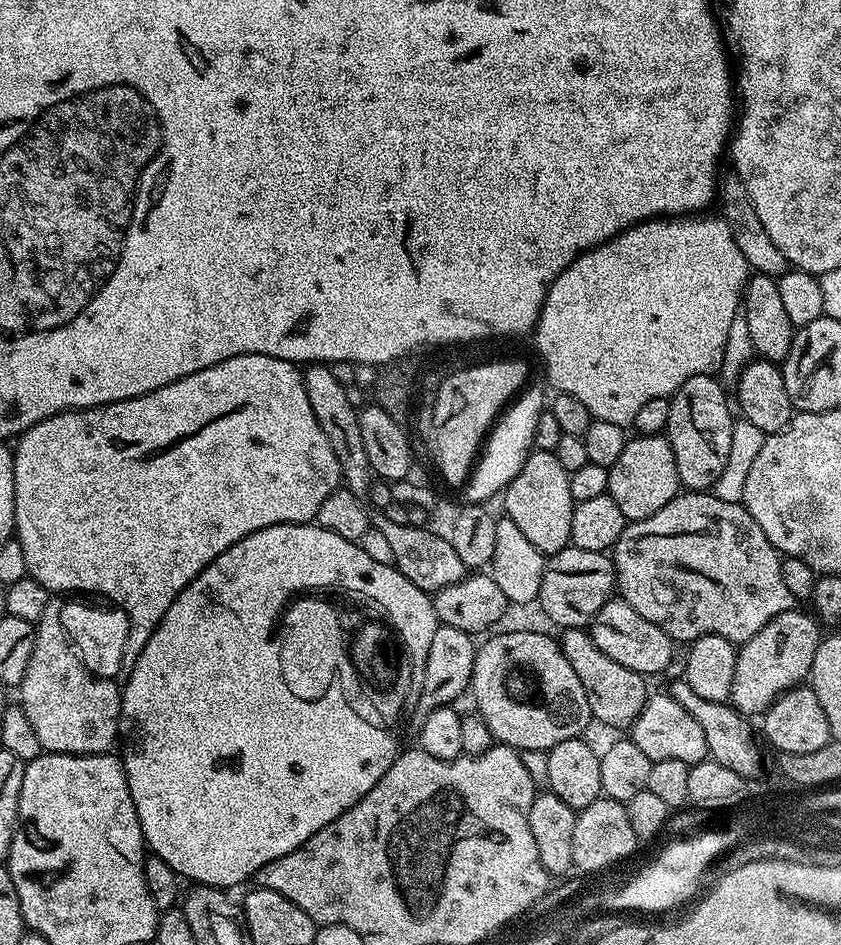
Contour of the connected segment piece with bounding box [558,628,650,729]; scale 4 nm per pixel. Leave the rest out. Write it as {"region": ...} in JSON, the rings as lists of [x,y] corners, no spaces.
{"region":[[[570,628],[559,637],[558,643],[566,662],[574,666],[574,674],[578,674],[578,682],[582,682],[582,690],[586,690],[588,705],[592,711],[592,720],[601,720],[612,728],[627,729],[644,709],[650,689],[647,688],[645,677],[639,676],[634,670],[626,670],[614,658],[602,654],[598,646],[594,646],[591,635],[583,628]]]}

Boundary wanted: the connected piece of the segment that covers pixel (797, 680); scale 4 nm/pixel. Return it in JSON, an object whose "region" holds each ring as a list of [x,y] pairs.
{"region":[[[807,611],[778,614],[754,638],[739,645],[734,666],[730,703],[745,718],[759,717],[783,692],[803,685],[809,679],[814,650],[818,650],[822,639],[822,628]]]}

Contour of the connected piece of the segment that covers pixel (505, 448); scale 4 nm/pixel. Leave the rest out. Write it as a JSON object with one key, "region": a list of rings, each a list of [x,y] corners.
{"region":[[[529,385],[505,410],[493,425],[485,439],[485,445],[473,469],[473,474],[464,486],[465,500],[470,504],[483,504],[492,495],[503,491],[510,481],[517,476],[525,464],[529,453],[533,451],[534,429],[538,424],[538,418],[546,408],[546,396],[540,386]]]}

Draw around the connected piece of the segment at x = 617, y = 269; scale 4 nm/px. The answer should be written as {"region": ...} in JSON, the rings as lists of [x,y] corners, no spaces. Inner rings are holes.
{"region":[[[685,214],[682,216],[669,216],[645,220],[643,224],[636,224],[633,228],[626,228],[612,240],[605,244],[598,244],[589,248],[587,252],[580,253],[575,262],[553,284],[549,284],[548,293],[544,299],[544,305],[540,316],[536,319],[534,337],[536,336],[536,348],[544,359],[544,372],[548,380],[553,384],[556,392],[570,394],[570,398],[578,398],[594,420],[602,422],[614,422],[625,426],[631,425],[634,414],[650,398],[662,398],[671,396],[680,389],[682,382],[686,382],[695,376],[707,376],[719,373],[720,363],[723,360],[723,351],[726,350],[726,338],[729,337],[730,324],[735,320],[742,308],[742,293],[748,282],[750,269],[742,253],[734,242],[728,222],[719,215],[712,214]]]}

